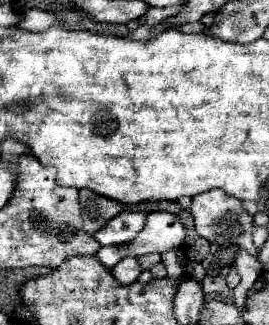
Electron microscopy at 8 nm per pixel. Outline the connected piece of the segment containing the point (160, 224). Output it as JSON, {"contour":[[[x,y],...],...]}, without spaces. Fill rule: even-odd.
{"contour":[[[151,212],[147,216],[145,228],[133,242],[101,248],[97,258],[103,262],[107,270],[111,270],[125,256],[143,256],[153,252],[163,254],[167,250],[179,248],[183,240],[185,240],[185,226],[175,214]]]}

